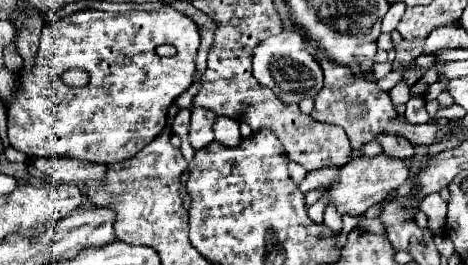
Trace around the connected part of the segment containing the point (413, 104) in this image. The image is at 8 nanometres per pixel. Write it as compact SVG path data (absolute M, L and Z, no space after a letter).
M422 96L418 98L410 98L406 104L406 122L408 124L426 124L430 120L428 112L426 112L426 102Z

